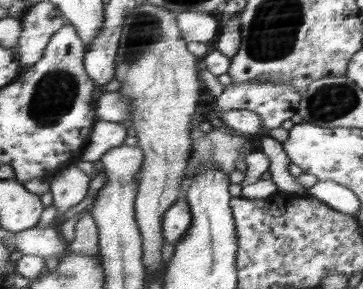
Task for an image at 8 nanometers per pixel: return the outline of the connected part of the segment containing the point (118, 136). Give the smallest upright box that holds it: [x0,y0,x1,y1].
[84,122,127,162]

